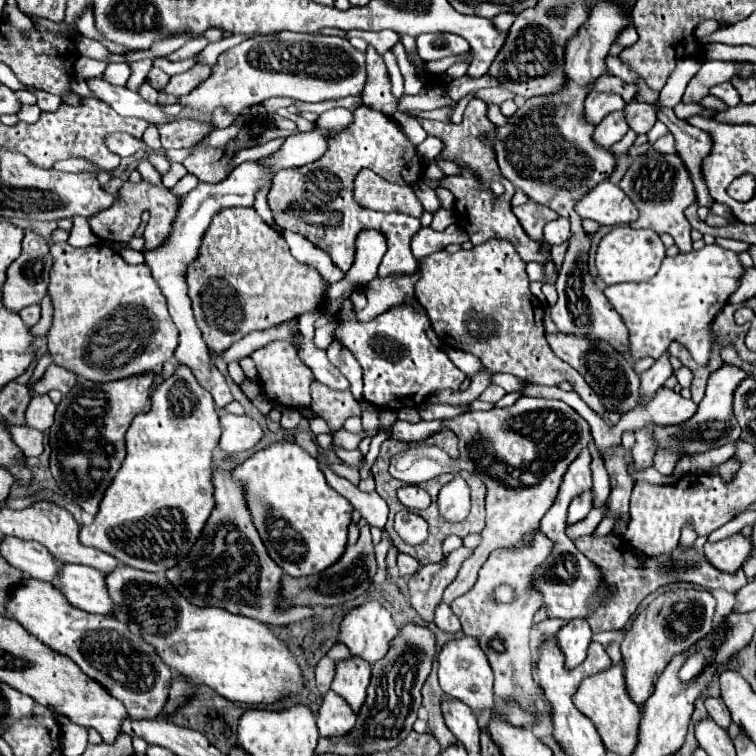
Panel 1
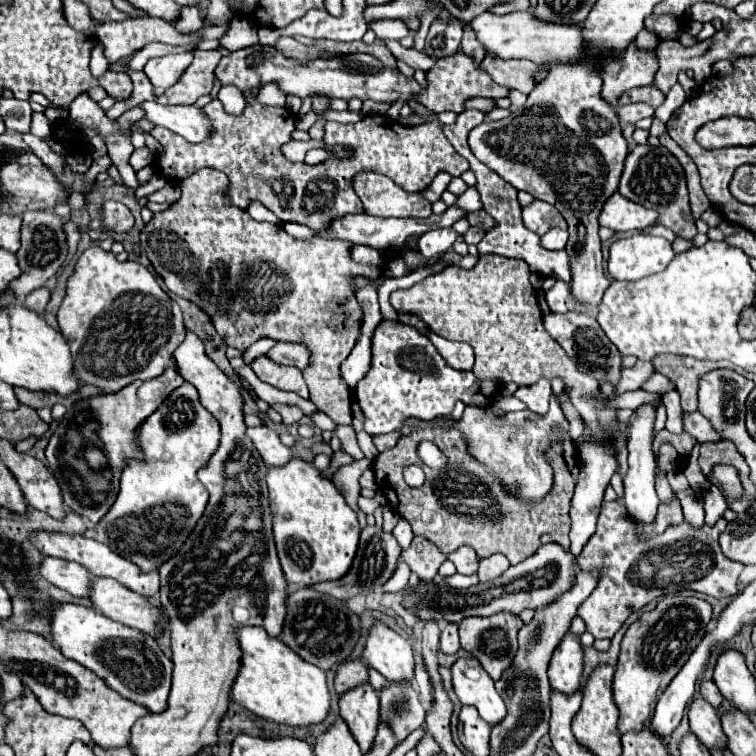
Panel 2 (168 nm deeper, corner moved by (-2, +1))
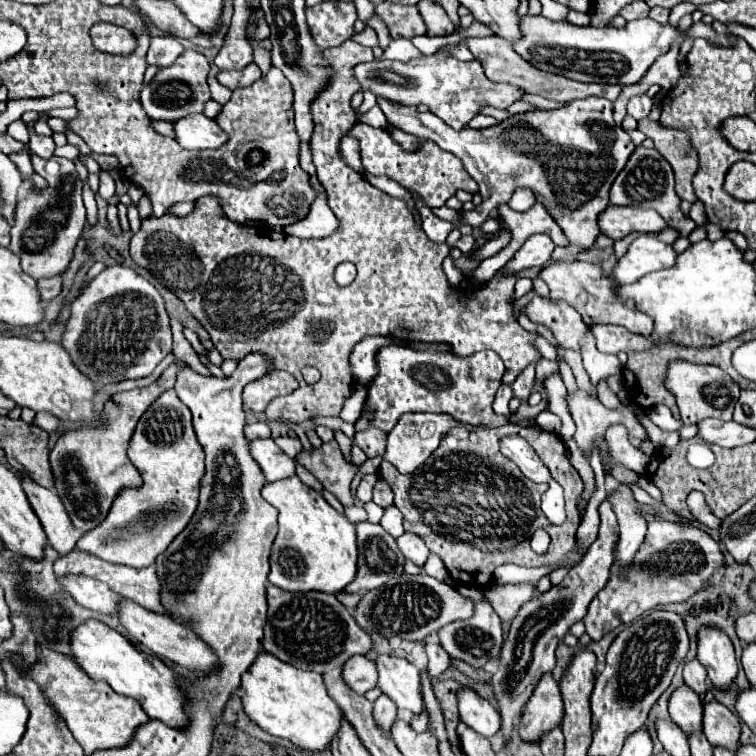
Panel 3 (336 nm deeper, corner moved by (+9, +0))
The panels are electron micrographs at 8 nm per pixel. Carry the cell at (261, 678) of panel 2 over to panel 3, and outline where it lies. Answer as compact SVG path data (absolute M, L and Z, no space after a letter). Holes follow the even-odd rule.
M262 652L244 672L242 688L246 690L242 704L250 720L254 720L268 734L290 740L302 750L324 752L340 730L342 710L326 692L318 672L300 670L276 656L270 656L268 652Z

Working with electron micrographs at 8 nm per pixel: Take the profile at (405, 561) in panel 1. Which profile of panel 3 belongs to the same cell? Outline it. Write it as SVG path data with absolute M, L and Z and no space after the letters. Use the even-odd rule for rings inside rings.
M404 532L396 542L398 542L398 548L402 550L402 554L406 556L406 560L412 560L418 566L424 566L430 550L424 546L424 540L420 540L420 536L416 536L412 532Z

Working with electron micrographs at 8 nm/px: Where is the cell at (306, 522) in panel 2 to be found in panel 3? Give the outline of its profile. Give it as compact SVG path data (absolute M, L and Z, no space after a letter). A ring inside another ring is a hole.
M298 476L266 484L262 488L262 496L266 502L270 502L274 508L278 508L278 536L272 544L270 554L270 576L268 580L274 586L280 586L288 592L326 592L326 594L340 594L344 588L356 578L356 558L358 558L358 546L356 546L356 526L344 516L338 514L320 492L304 486Z

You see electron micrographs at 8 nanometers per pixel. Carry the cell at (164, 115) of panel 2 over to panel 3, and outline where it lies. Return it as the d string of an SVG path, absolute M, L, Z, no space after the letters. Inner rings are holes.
M190 114L178 122L174 122L178 144L186 150L202 150L202 148L220 148L228 142L228 134L218 128L214 120L204 114Z

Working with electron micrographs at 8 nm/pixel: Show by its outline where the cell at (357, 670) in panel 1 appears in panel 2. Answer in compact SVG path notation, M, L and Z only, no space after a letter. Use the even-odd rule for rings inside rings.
M363 683L363 687L353 687L339 695L341 717L351 729L363 753L367 753L373 745L377 723L379 723L379 697L371 683Z

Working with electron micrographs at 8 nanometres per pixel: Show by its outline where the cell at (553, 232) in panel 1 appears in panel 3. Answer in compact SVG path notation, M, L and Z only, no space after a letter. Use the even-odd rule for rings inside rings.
M534 234L524 242L524 246L514 254L514 258L500 272L502 276L518 276L518 272L522 270L544 266L550 260L552 250L554 244L552 240L548 240L546 234Z

